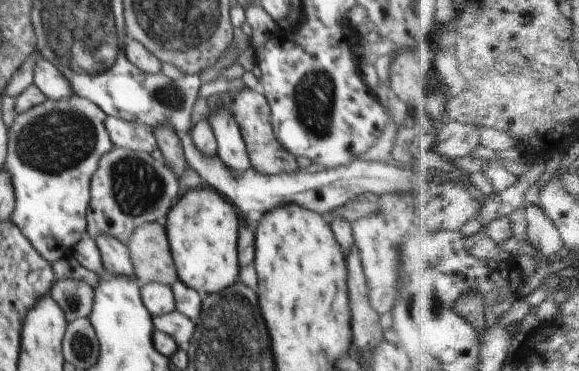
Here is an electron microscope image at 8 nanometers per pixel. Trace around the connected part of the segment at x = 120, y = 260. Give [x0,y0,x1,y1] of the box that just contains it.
[94,234,135,278]

